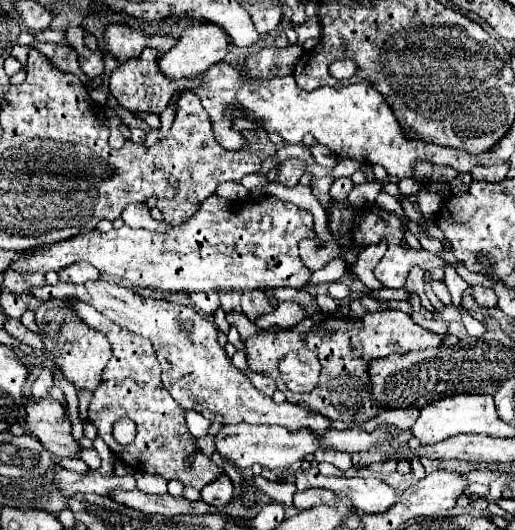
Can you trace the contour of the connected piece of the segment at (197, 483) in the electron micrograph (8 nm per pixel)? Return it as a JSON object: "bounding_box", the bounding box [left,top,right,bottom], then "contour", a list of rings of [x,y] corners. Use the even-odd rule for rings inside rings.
{"bounding_box":[71,300,221,490],"contour":[[[71,300],[71,306],[75,312],[95,330],[103,332],[109,338],[113,356],[107,362],[103,370],[101,386],[93,392],[93,398],[89,402],[89,422],[97,428],[97,436],[103,438],[103,442],[129,466],[157,474],[165,480],[179,480],[183,486],[191,486],[197,490],[203,490],[205,484],[213,482],[221,468],[217,468],[209,456],[195,452],[193,436],[187,432],[185,426],[185,410],[171,398],[171,394],[161,386],[161,366],[157,362],[153,344],[147,338],[141,338],[139,334],[133,334],[115,322],[109,322],[101,312],[97,312],[93,306]],[[117,418],[131,418],[137,424],[137,436],[131,444],[121,446],[113,440],[111,426]],[[193,452],[193,462],[187,464],[187,458]]]}

